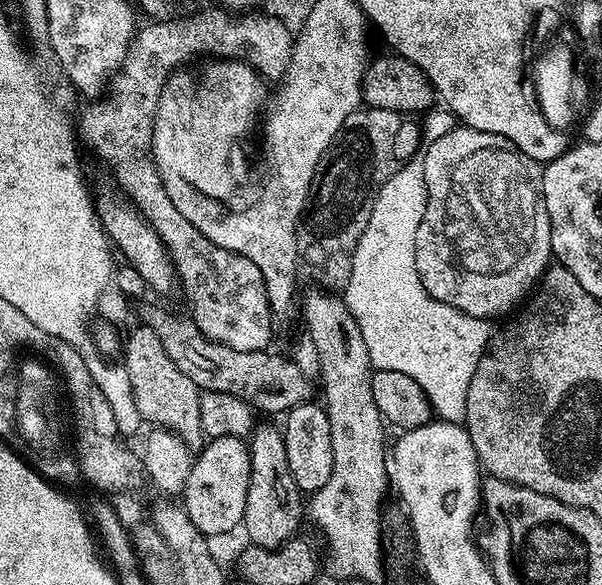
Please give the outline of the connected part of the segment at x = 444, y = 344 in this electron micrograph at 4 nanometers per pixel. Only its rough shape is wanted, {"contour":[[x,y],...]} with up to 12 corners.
{"contour":[[416,158],[381,186],[345,299],[372,369],[463,424],[492,321],[417,274]]}

